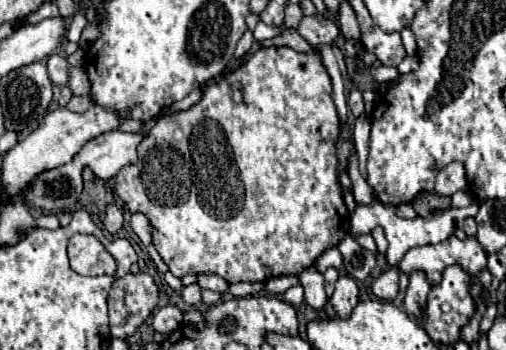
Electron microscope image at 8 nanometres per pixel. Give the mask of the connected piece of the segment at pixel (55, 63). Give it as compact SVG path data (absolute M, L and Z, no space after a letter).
M51 55L49 61L47 61L47 71L49 71L51 81L57 87L61 87L61 99L59 99L59 103L67 105L69 99L73 97L73 93L69 89L69 63L67 63L67 59L59 57L59 55Z

